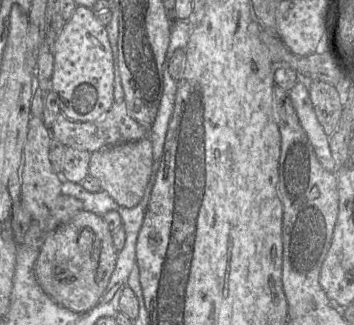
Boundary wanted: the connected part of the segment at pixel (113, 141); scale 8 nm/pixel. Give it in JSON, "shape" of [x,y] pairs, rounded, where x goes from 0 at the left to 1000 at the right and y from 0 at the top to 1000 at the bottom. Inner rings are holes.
{"shape":[[[353,314],[319,317],[294,357],[263,375],[209,375],[189,366],[178,351],[150,375],[141,409],[147,425],[172,437],[181,449],[237,462],[251,471],[280,465],[299,452],[387,434],[418,422],[421,400],[384,375],[364,351]]]}

